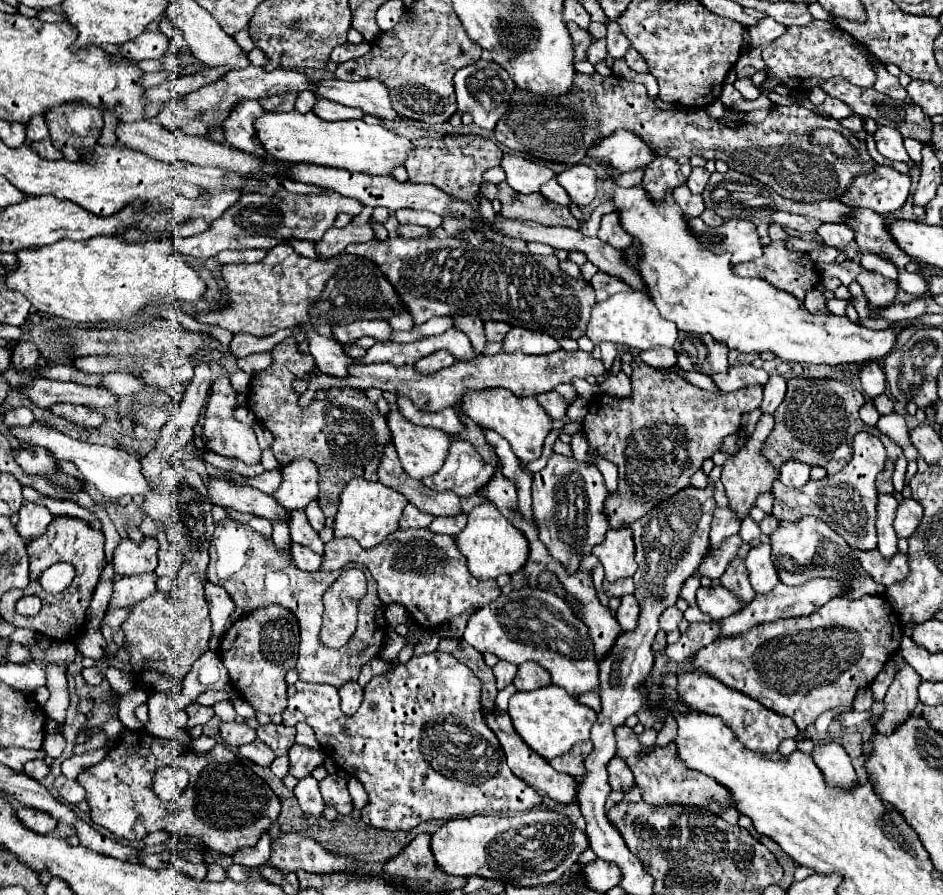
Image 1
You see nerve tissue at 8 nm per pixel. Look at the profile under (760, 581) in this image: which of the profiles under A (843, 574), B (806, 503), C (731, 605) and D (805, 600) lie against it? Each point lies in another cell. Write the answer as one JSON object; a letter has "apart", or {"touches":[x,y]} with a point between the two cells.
{"A":{"touches":[773,563]},"B":"apart","C":"apart","D":{"touches":[770,590]}}

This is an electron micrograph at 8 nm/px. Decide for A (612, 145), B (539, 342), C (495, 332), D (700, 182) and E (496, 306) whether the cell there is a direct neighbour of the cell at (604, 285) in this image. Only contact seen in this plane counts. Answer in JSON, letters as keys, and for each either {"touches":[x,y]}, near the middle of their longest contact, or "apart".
{"A":"apart","B":"apart","C":"apart","D":"apart","E":{"touches":[594,290]}}

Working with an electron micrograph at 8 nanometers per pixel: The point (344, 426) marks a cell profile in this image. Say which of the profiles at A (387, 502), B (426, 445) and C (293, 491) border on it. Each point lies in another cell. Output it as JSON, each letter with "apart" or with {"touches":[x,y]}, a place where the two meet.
{"A":{"touches":[346,485]},"B":{"touches":[388,427]},"C":{"touches":[316,467]}}

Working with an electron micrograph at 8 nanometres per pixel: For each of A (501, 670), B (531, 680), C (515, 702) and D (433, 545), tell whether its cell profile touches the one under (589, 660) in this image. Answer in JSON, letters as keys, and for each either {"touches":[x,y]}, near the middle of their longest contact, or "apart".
{"A":{"touches":[509,662]},"B":{"touches":[540,665]},"C":{"touches":[564,689]},"D":{"touches":[489,603]}}

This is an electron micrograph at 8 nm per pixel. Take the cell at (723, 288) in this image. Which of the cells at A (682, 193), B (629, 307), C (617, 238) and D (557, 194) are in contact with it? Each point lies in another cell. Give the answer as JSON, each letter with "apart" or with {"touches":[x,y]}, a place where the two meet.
{"A":{"touches":[679,205]},"B":{"touches":[660,312]},"C":{"touches":[625,228]},"D":"apart"}

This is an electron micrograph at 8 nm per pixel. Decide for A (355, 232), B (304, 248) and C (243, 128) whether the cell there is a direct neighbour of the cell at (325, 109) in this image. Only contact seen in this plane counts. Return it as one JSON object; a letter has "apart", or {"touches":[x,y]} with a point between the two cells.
{"A":"apart","B":"apart","C":"apart"}

